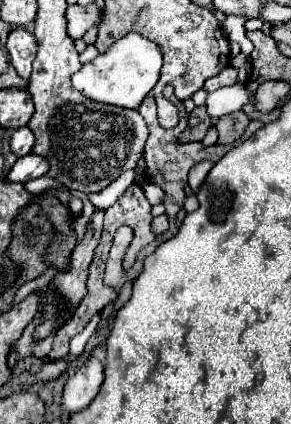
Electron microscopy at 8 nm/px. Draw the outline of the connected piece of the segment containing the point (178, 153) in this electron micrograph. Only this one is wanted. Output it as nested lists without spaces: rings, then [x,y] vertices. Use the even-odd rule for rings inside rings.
[[[149,94],[143,104],[139,106],[139,112],[141,116],[145,118],[145,122],[149,124],[149,140],[147,140],[147,146],[145,146],[145,152],[143,152],[143,158],[145,158],[145,164],[147,164],[147,170],[145,170],[145,176],[149,178],[149,182],[157,184],[163,188],[165,192],[165,198],[163,198],[163,206],[165,206],[165,212],[171,220],[171,226],[165,234],[157,236],[157,244],[165,242],[165,240],[171,240],[175,234],[177,234],[177,216],[179,212],[183,210],[183,200],[185,200],[185,184],[187,184],[187,172],[189,168],[193,168],[195,164],[203,162],[203,160],[219,160],[223,156],[223,152],[231,150],[231,146],[213,146],[213,148],[205,148],[201,142],[191,142],[191,144],[177,144],[177,136],[181,132],[181,128],[175,128],[175,130],[165,130],[159,126],[157,122],[157,106],[155,106],[155,98]]]

